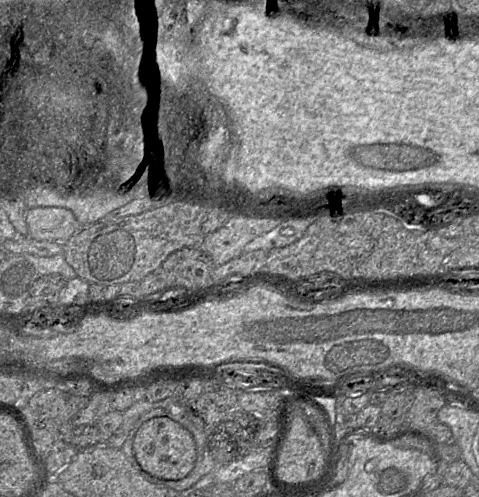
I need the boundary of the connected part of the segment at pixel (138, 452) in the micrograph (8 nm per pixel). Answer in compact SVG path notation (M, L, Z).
M160 416L144 422L133 438L133 452L140 467L153 477L181 480L194 468L197 458L192 434L169 417Z

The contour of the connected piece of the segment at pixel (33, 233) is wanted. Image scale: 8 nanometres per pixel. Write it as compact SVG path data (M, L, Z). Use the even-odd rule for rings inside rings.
M37 207L29 209L26 212L26 223L28 225L28 235L26 237L37 241L67 241L84 228L70 210L62 207Z

